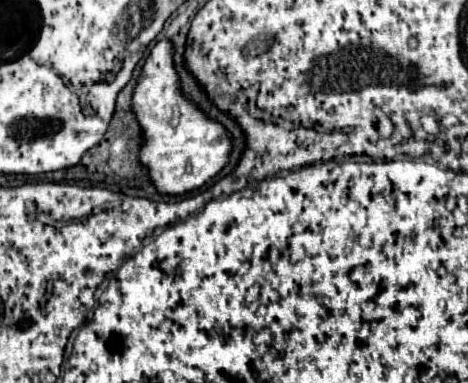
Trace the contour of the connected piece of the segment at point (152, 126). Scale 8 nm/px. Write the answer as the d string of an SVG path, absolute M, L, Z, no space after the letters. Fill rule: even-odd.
M160 40L150 56L144 62L142 76L132 92L132 112L142 128L142 146L138 160L148 168L148 176L160 194L180 196L204 186L210 178L214 178L228 162L230 156L230 136L226 128L214 120L208 120L188 98L178 92L178 74L172 66L172 42Z

